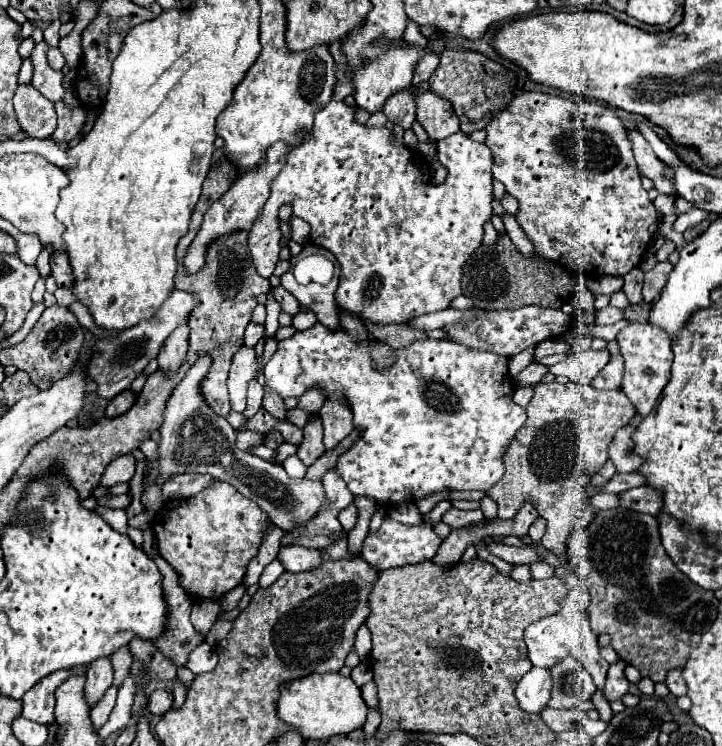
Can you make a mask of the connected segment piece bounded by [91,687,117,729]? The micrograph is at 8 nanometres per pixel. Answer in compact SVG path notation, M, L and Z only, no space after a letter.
M109 687L107 693L105 693L105 697L93 707L93 711L91 711L91 721L93 721L93 727L95 727L95 729L99 729L101 725L107 723L109 713L111 713L111 709L113 709L113 705L115 705L115 695L117 695L117 689L115 689L115 687Z

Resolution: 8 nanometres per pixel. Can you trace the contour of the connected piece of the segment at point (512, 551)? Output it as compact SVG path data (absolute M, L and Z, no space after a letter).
M489 543L487 551L493 553L493 555L497 555L499 559L503 559L507 563L525 563L525 565L529 565L529 563L541 559L529 547L509 547L509 545L503 545L503 543Z

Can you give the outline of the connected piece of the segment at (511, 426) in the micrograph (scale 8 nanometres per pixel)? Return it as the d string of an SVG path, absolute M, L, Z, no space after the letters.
M315 323L311 329L297 331L293 337L283 339L283 341L277 343L277 351L271 357L271 361L265 365L265 371L263 371L265 385L271 387L273 391L277 391L283 399L289 399L289 397L299 399L305 391L317 387L317 389L321 389L325 393L325 397L335 395L335 397L341 397L341 399L345 399L349 403L351 413L353 413L353 427L359 431L359 435L353 441L353 445L343 455L339 455L335 471L347 483L347 487L349 487L349 491L353 495L367 495L367 497L375 499L379 505L397 505L397 503L403 503L403 501L417 503L417 501L421 501L425 497L441 493L443 489L449 489L449 491L473 491L473 489L489 491L505 473L505 467L503 467L505 447L511 443L515 433L525 423L525 409L513 401L513 391L515 391L513 385L515 383L511 381L509 371L507 371L507 357L497 355L497 353L489 353L489 351L483 353L483 351L477 351L477 349L471 349L471 347L465 347L465 345L457 345L457 343L451 343L451 341L439 341L439 339L427 337L427 339L413 341L405 349L393 349L395 357L393 357L393 363L391 363L391 349L383 343L383 339L379 339L379 341L381 343L373 349L373 357L371 357L371 347L377 343L375 339L365 337L361 341L353 341L351 333L345 327L329 329L323 323Z

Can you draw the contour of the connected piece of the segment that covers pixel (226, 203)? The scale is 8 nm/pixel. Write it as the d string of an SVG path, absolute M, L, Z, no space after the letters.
M275 143L275 147L269 147L267 149L267 161L259 163L259 167L247 175L241 175L235 185L219 199L215 201L207 213L205 213L205 219L203 219L203 225L201 225L201 231L199 235L195 237L193 245L189 247L189 253L187 253L187 259L185 259L185 269L189 271L199 271L199 267L203 267L203 255L205 255L205 249L207 245L211 243L211 239L217 239L217 235L225 235L225 233L231 233L231 231L239 231L243 227L251 227L251 223L255 221L257 213L263 209L263 203L267 201L267 195L269 195L269 185L271 185L271 179L275 179L279 167L283 167L283 155L291 149L291 145L287 143Z

